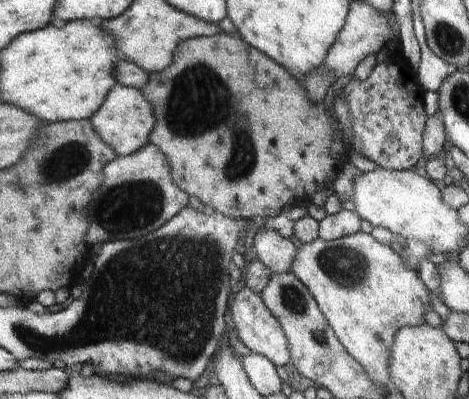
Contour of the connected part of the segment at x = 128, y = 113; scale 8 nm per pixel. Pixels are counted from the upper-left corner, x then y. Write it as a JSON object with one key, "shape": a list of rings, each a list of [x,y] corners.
{"shape":[[[117,84],[111,88],[111,92],[105,96],[101,108],[89,118],[93,132],[99,134],[99,138],[117,154],[117,156],[134,154],[139,152],[145,144],[149,143],[149,134],[155,128],[155,116],[151,104],[145,100],[141,91],[132,87],[123,87]]]}

